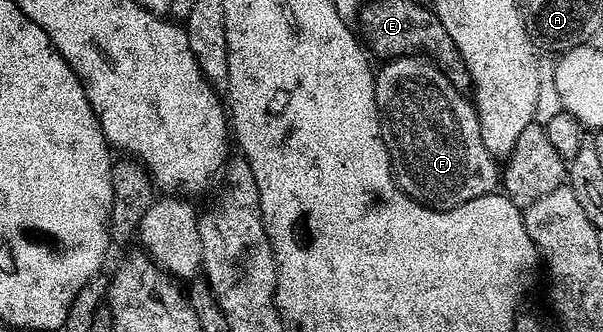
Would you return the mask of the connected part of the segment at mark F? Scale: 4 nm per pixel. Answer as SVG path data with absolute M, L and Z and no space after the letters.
M423 54L399 55L375 72L376 104L396 183L412 199L439 211L497 190L502 171L482 145L475 106Z

